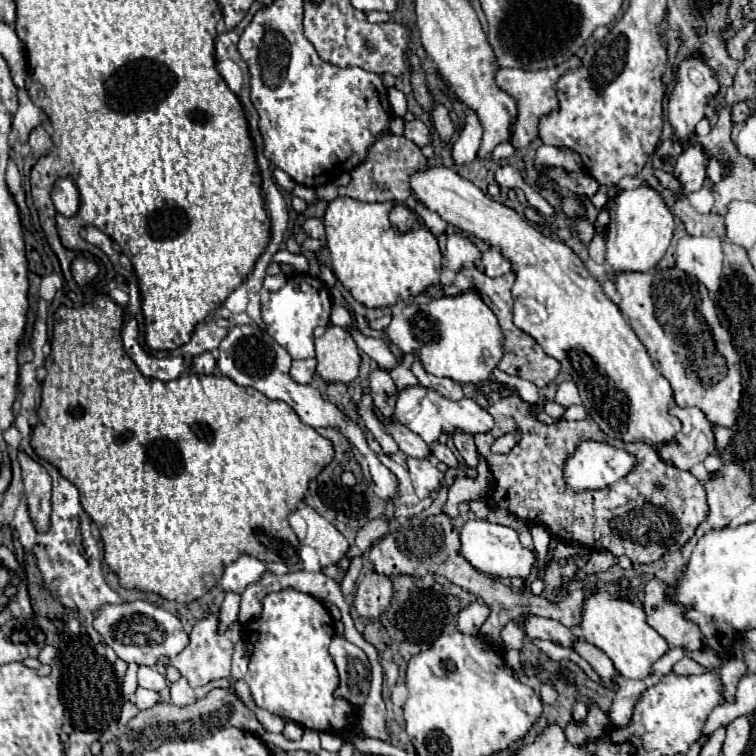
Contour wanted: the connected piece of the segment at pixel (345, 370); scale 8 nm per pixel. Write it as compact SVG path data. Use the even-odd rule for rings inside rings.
M328 324L326 332L316 338L318 374L326 382L352 382L358 376L360 354L354 338L342 326Z

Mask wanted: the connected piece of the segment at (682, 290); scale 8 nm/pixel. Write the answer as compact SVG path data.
M652 268L650 272L628 272L614 276L616 292L620 294L620 310L630 322L636 336L648 348L648 354L660 362L662 376L672 384L674 400L680 408L698 406L714 426L734 426L740 398L742 398L742 374L740 356L732 346L732 336L722 328L716 306L710 300L708 290L696 280L696 276L686 274L676 268Z

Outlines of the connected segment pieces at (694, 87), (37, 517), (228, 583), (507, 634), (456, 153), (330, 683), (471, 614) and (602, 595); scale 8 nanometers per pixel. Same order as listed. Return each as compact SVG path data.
M694 54L678 64L676 86L668 98L668 120L678 140L688 140L694 136L694 126L698 124L698 120L704 118L704 108L712 102L718 90L720 90L720 82L716 78L716 72L704 62L702 54Z
M18 452L18 460L22 466L22 478L26 488L26 500L30 516L38 530L48 530L50 526L50 474L48 470L32 460L28 454Z
M240 556L236 562L232 562L226 570L224 570L224 576L222 580L218 582L218 586L224 590L224 592L236 592L236 594L242 594L244 588L252 582L258 582L260 576L266 572L266 562L258 560L258 558L252 558L252 556Z
M522 618L508 622L506 628L502 630L502 646L504 646L504 650L510 650L510 648L522 650L522 646L524 646L524 638L526 638L526 636L524 636L524 632L516 626L520 620L522 620Z
M466 110L464 130L462 130L462 134L460 134L460 138L458 138L458 142L454 144L454 150L452 150L454 162L458 162L458 164L472 162L478 154L480 140L482 140L482 126L478 122L478 116L472 110Z
M284 588L262 598L262 612L242 626L242 640L248 650L248 672L244 676L254 702L286 720L316 730L348 734L358 718L358 708L334 698L338 670L328 652L334 636L334 620L324 602L312 594Z
M474 600L458 614L458 630L464 634L476 636L488 616L490 616L490 608L484 606L484 602Z
M594 592L584 602L582 636L594 646L602 648L618 668L618 672L632 680L644 680L652 674L652 666L670 650L668 642L648 626L646 614L640 606L620 600L612 592Z

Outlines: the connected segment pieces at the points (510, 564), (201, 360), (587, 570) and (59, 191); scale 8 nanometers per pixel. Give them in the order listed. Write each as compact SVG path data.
M468 520L460 532L460 538L462 538L460 554L476 570L490 574L490 576L500 576L500 578L520 576L526 580L530 576L532 568L536 566L536 560L538 560L538 552L524 548L518 540L518 532L510 526L492 524L488 520Z
M202 352L202 354L198 354L198 356L192 358L190 370L194 374L212 374L214 368L216 368L216 358L210 352Z
M594 550L590 554L590 562L578 572L578 578L584 578L584 576L596 574L596 572L604 572L614 564L618 564L618 556L608 554L608 550Z
M58 178L56 186L52 190L52 202L56 210L64 216L74 216L78 212L78 202L80 194L70 178Z

